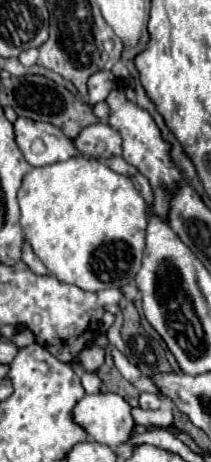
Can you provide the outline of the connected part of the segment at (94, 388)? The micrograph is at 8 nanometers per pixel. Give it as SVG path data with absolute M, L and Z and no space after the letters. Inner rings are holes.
M82 373L80 379L82 379L82 385L84 385L86 393L100 393L100 391L104 391L102 379L96 373Z

